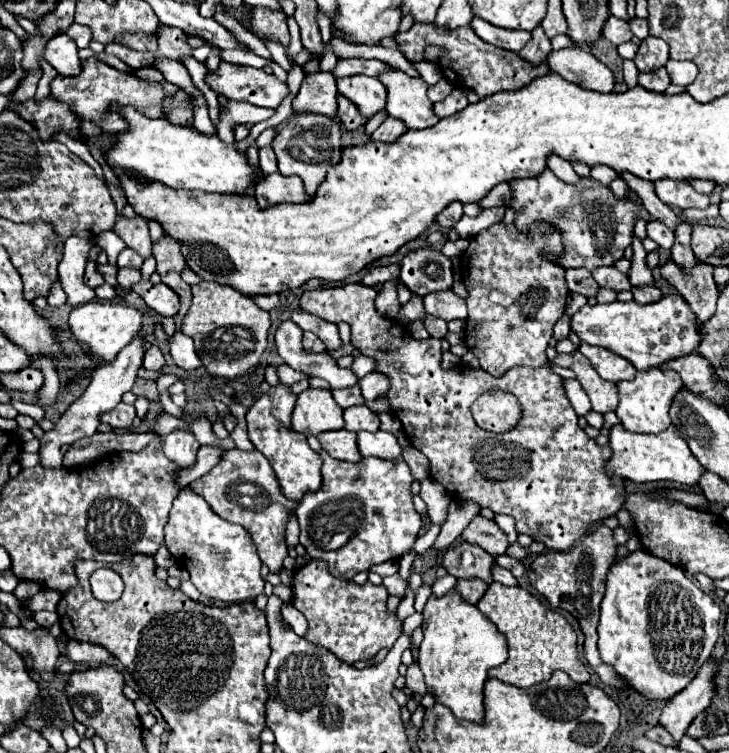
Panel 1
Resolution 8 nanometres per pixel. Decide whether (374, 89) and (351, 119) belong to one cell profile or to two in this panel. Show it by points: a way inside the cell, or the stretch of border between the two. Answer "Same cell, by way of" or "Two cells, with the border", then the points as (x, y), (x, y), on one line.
Two cells, with the border (339, 93), (356, 105), (358, 112), (365, 118), (365, 121)

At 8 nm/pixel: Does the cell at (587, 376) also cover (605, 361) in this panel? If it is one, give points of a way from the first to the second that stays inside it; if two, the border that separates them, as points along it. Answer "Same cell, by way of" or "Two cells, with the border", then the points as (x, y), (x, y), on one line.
Two cells, with the border (578, 349), (588, 358), (590, 364), (592, 364), (596, 372), (604, 380), (617, 383)

